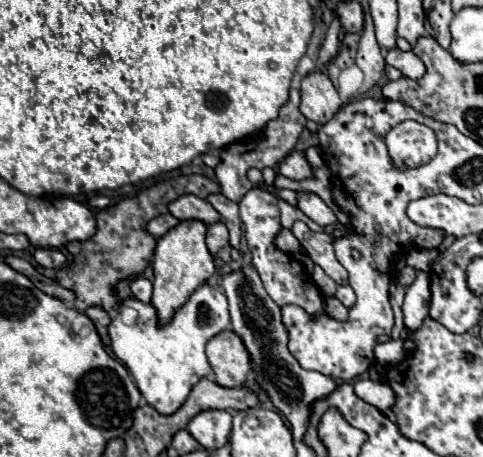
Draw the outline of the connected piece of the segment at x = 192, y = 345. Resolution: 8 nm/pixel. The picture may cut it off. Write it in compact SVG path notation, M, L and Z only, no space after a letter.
M202 284L188 298L188 302L176 310L172 322L168 322L166 326L158 326L156 310L152 308L152 304L144 304L136 298L128 298L122 304L138 312L138 322L134 326L126 326L120 316L116 316L108 328L108 334L112 338L110 348L136 378L136 386L140 388L146 402L160 414L170 416L184 404L192 386L200 378L212 374L204 346L212 336L230 328L228 300L218 288Z

